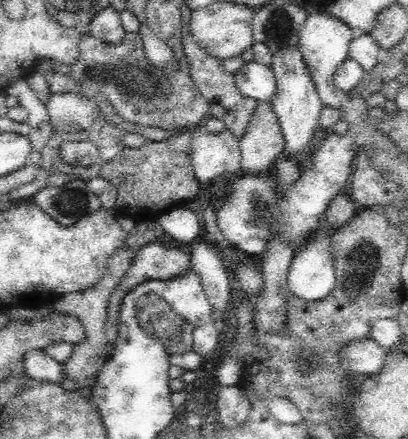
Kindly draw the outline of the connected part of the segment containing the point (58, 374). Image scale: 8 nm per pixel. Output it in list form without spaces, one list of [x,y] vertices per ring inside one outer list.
[[[31,350],[25,356],[25,373],[40,381],[60,383],[66,378],[63,363],[56,362],[45,350]]]

